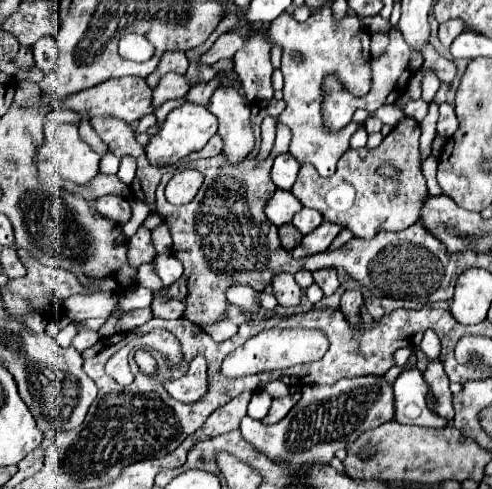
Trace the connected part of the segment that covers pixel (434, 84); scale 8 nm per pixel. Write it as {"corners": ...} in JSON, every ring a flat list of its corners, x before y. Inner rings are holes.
{"corners":[[427,68,427,70,423,70,423,80,421,80,421,88,423,88,423,100,427,100,427,102,431,102,431,98,435,96,435,92,439,90,439,78,437,78,437,72,435,70,431,70,431,68]]}

